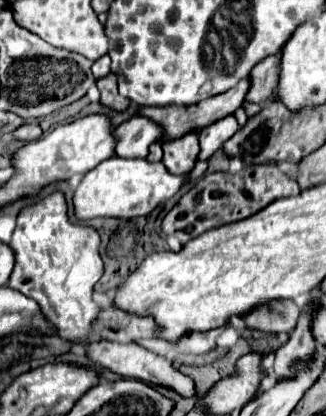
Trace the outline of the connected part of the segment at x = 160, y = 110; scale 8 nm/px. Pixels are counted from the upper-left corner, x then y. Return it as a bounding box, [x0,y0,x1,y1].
[136,77,248,143]

